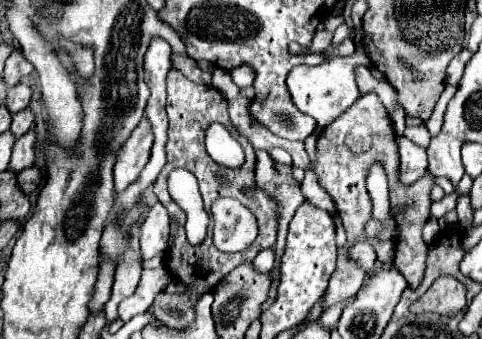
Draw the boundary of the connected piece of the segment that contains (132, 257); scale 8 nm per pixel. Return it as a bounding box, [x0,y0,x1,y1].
[104,223,142,321]

